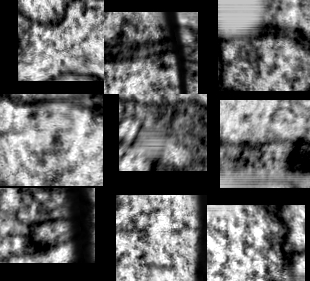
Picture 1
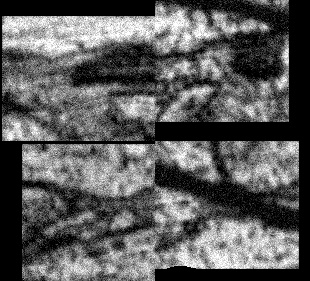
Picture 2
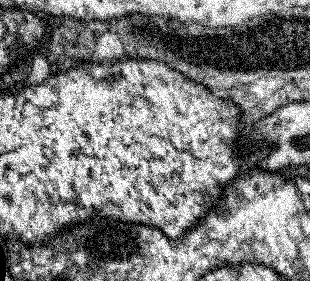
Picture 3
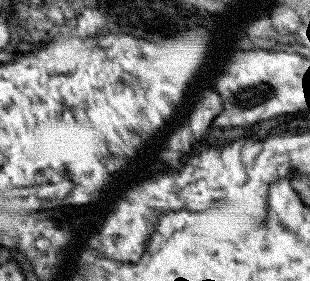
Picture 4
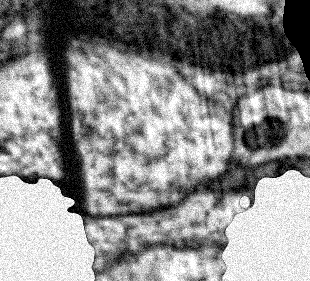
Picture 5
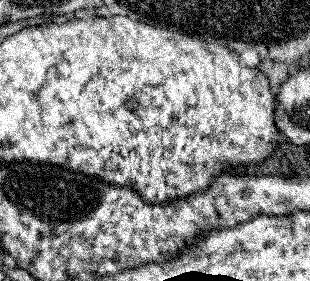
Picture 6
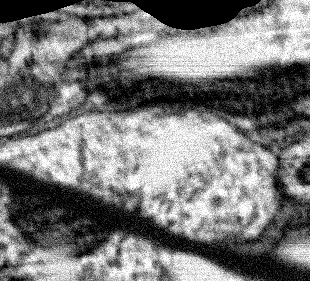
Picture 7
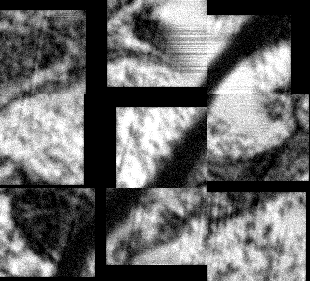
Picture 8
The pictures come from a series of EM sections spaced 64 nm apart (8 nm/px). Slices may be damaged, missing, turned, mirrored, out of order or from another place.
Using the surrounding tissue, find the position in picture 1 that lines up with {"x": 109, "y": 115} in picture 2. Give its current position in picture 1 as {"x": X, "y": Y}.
{"x": 269, "y": 12}

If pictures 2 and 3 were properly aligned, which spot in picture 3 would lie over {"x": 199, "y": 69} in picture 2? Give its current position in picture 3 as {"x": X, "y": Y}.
{"x": 66, "y": 255}

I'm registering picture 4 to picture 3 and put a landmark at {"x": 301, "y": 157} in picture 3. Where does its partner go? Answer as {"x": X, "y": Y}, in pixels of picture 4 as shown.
{"x": 243, "y": 116}

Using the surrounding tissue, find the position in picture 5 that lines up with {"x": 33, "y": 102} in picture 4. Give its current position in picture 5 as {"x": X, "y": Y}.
{"x": 29, "y": 99}

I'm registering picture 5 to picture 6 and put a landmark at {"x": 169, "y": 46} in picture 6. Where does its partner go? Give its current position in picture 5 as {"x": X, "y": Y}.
{"x": 120, "y": 68}

